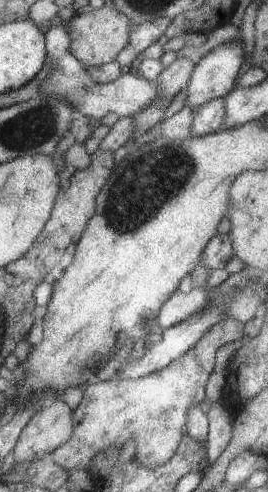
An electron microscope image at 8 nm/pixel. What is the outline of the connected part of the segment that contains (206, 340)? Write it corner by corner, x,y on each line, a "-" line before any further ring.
226,318
215,323
206,333
199,337
199,340
180,357
174,358
165,368
147,373
145,376
137,378
112,378
98,381
92,385
85,385
80,390
81,399
75,409
72,410
73,432
66,443
59,445
52,451
50,458
54,460
62,469
68,472
76,469
88,471
93,457
110,446
115,446
119,450
127,441
132,440
135,450
133,459
141,466
155,468
166,463
174,450
178,447
178,442
187,433
186,418
189,406
204,406
204,385
212,368
214,367
214,353
218,347
230,343
242,337
243,323

